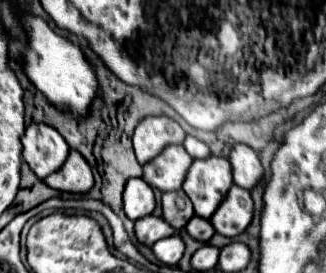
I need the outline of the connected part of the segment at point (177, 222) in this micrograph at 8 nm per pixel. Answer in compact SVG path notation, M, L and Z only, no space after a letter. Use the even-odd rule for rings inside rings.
M183 190L165 192L161 204L163 204L163 218L169 220L169 224L173 224L173 228L177 228L177 230L183 228L189 222L189 218L195 216L193 204L185 196Z

